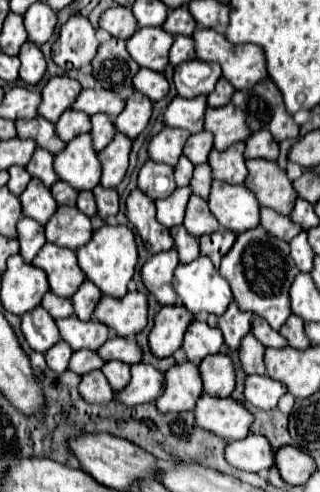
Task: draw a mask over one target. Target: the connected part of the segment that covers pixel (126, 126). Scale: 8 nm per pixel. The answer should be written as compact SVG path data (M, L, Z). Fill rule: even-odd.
M134 91L130 97L126 97L126 107L114 119L114 127L118 129L118 133L134 139L138 133L144 131L150 115L152 115L152 101L144 97L144 93Z

